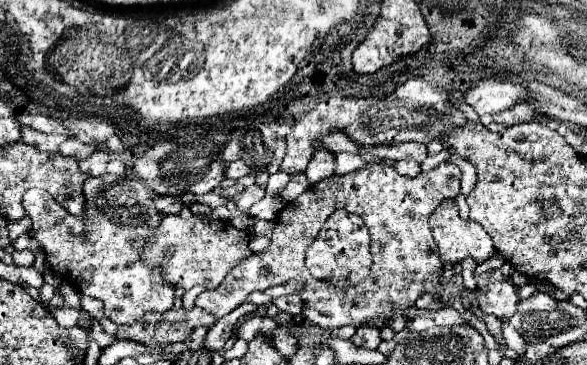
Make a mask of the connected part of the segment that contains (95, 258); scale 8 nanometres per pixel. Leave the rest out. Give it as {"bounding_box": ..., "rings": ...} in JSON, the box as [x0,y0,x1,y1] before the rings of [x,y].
{"bounding_box":[23,177,175,325],"rings":[[[89,177],[85,181],[85,221],[79,221],[77,217],[69,215],[61,205],[57,205],[53,197],[43,189],[29,189],[29,193],[23,195],[23,207],[33,223],[31,237],[35,237],[45,251],[51,271],[57,273],[63,281],[71,283],[71,287],[75,287],[77,291],[81,289],[83,295],[103,301],[105,315],[117,325],[131,325],[151,311],[165,313],[173,307],[175,289],[161,281],[159,269],[149,269],[147,265],[141,265],[137,257],[137,253],[143,249],[145,237],[149,237],[149,233],[153,233],[153,227],[157,227],[157,221],[161,221],[161,213],[153,205],[155,197],[157,195],[151,193],[143,181],[137,181],[137,177]]]}

